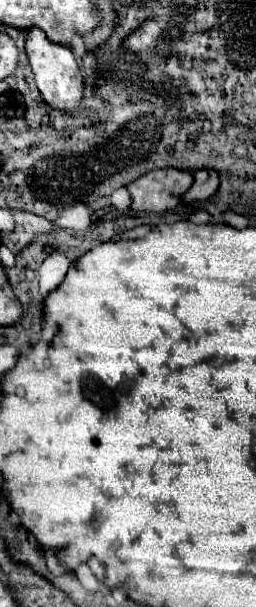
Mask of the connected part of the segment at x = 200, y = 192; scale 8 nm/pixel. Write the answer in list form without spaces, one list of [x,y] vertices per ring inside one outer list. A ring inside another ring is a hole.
[[[196,170],[194,172],[194,184],[192,188],[182,196],[182,202],[204,202],[208,200],[220,186],[220,178],[216,170]]]

